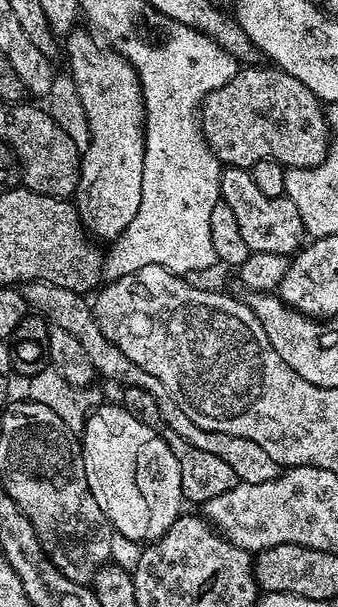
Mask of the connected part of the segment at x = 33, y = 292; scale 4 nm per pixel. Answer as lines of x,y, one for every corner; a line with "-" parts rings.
23,282
20,289
31,311
37,312
47,322
64,328
64,332
69,332
72,336
76,336
76,340
80,340
84,352
88,352
92,360
92,368
99,379
107,378
108,381
115,382
118,388
127,386
144,388
144,392
149,392
152,400
156,400
165,426
172,428
176,436
184,436
184,440
188,440
192,448
212,452
212,456
228,463
232,467
232,472
236,472
239,482
264,484
264,480
276,480
280,472
278,462
272,460
272,456
268,456
268,452
264,452
260,444
255,444
252,440
244,440
244,436
228,436
228,432
212,432
208,428
200,428
200,424
190,419
188,412
184,412
184,408
180,408
176,400
172,400
172,392
168,392
168,388
164,388
164,384
160,384
156,376
151,376
150,373
144,372
144,368
132,364
132,360
128,360
128,356
124,356
124,352
120,352
120,348
116,348
116,344
112,344
112,340
104,336
104,332
100,332
100,324
94,319
91,303
83,295
72,292
68,288
60,288
51,282

